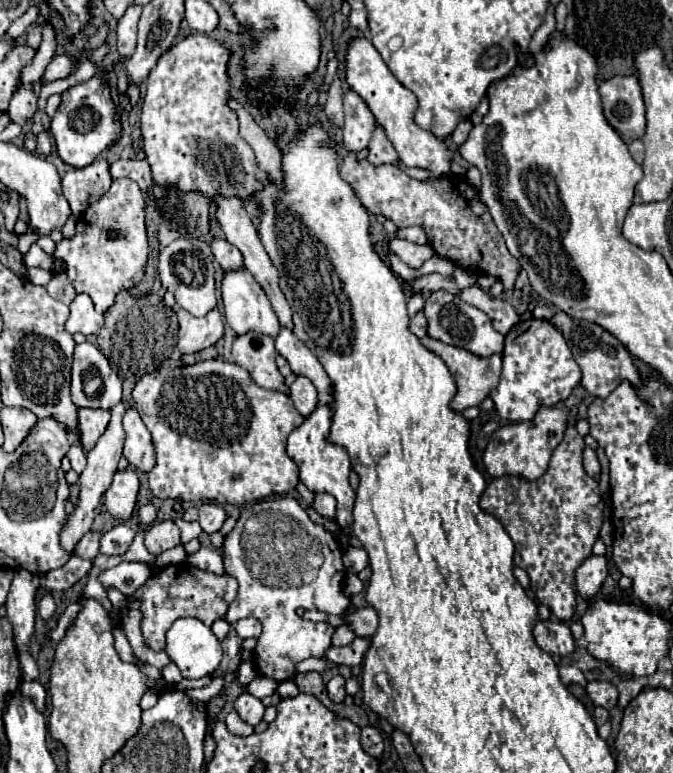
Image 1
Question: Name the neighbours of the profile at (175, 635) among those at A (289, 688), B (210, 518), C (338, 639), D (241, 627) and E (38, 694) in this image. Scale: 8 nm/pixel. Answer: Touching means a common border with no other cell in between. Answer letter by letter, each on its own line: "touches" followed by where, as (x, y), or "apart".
A: apart
B: apart
C: apart
D: apart
E: apart

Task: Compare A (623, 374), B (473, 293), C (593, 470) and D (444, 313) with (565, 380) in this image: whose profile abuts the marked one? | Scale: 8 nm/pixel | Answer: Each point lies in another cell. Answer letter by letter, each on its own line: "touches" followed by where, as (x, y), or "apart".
A: touches (569, 349)
B: touches (513, 326)
C: apart
D: touches (503, 344)

